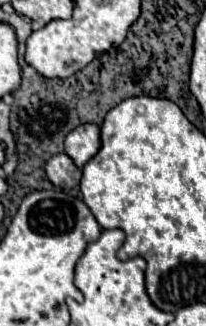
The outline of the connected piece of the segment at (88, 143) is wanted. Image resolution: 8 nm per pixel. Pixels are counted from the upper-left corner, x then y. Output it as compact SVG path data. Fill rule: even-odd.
M80 125L66 135L64 153L70 155L76 167L84 167L100 149L100 129L98 125Z

